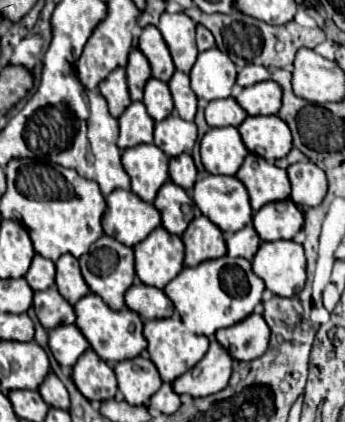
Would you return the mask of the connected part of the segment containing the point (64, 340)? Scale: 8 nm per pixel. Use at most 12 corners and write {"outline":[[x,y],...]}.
{"outline":[[77,325],[49,331],[49,349],[61,367],[73,367],[89,349]]}

